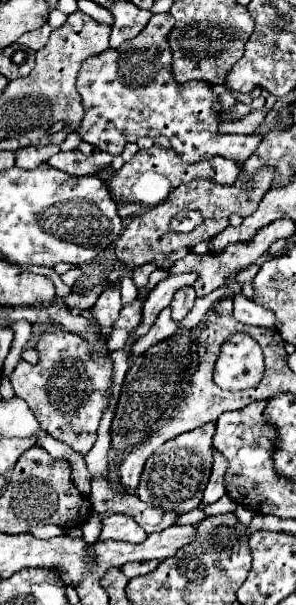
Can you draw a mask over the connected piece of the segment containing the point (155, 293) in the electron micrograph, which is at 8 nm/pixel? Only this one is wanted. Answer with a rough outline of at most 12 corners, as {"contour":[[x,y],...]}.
{"contour":[[194,273],[170,275],[144,299],[142,323],[128,335],[124,351],[146,335],[158,313],[170,305],[176,289],[192,285]]}

